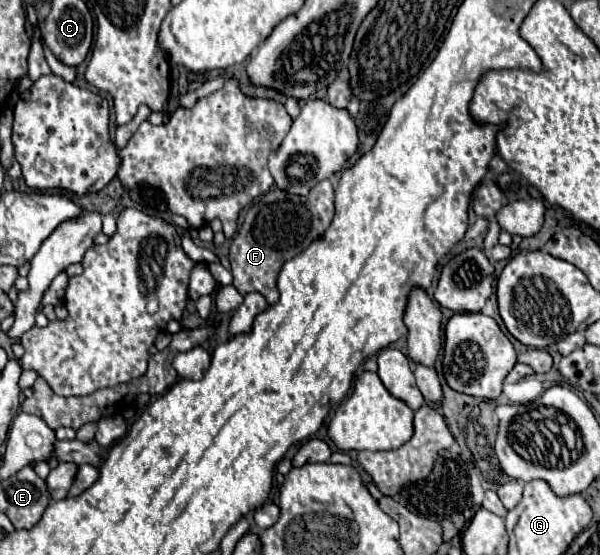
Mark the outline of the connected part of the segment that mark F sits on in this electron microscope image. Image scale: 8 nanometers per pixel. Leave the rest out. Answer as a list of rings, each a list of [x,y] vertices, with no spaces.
[[[329,179],[319,181],[309,195],[291,195],[281,189],[271,189],[261,199],[257,199],[251,209],[247,211],[241,231],[233,237],[229,261],[233,273],[233,287],[247,295],[251,291],[259,291],[265,295],[267,303],[277,303],[277,275],[285,261],[293,255],[301,253],[309,243],[313,243],[323,231],[329,227],[335,215],[335,201],[333,201],[333,185]]]

